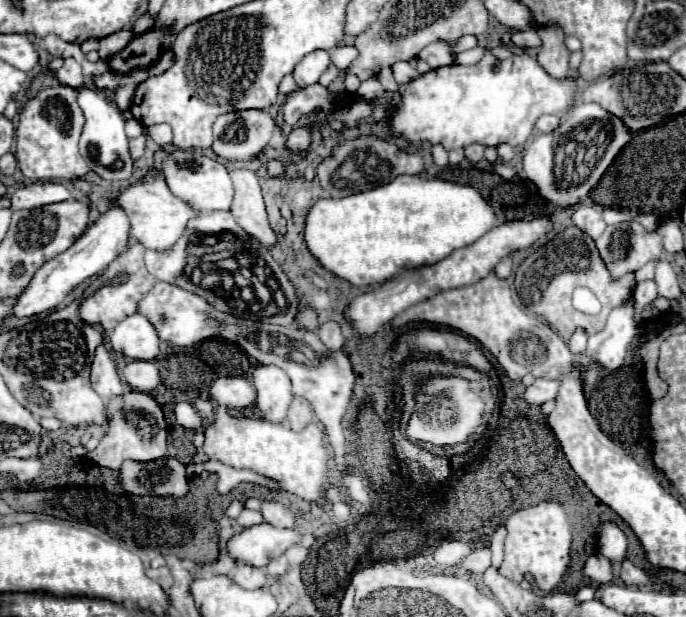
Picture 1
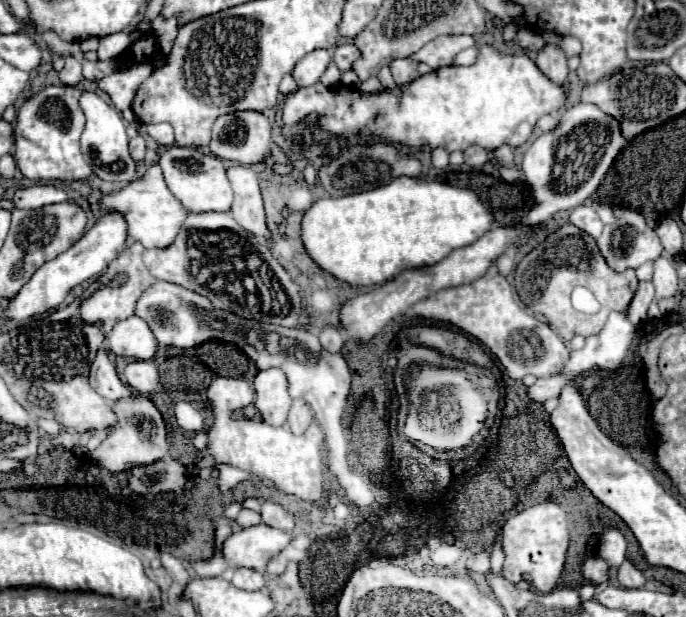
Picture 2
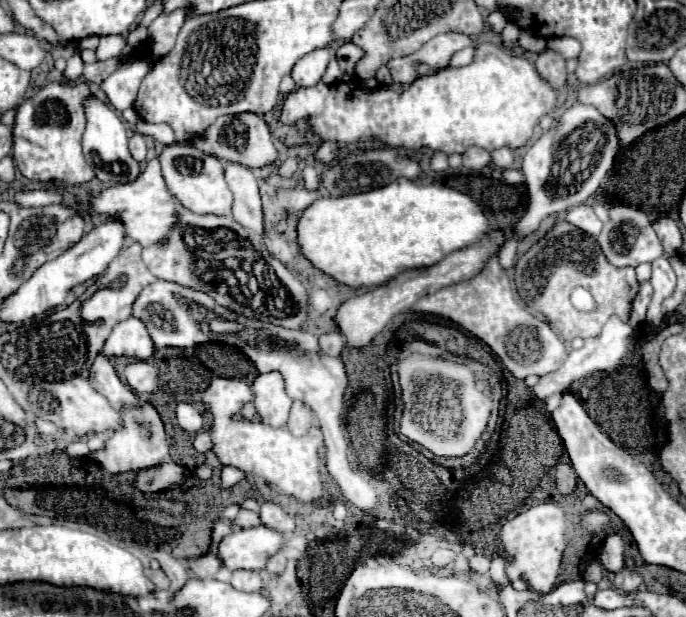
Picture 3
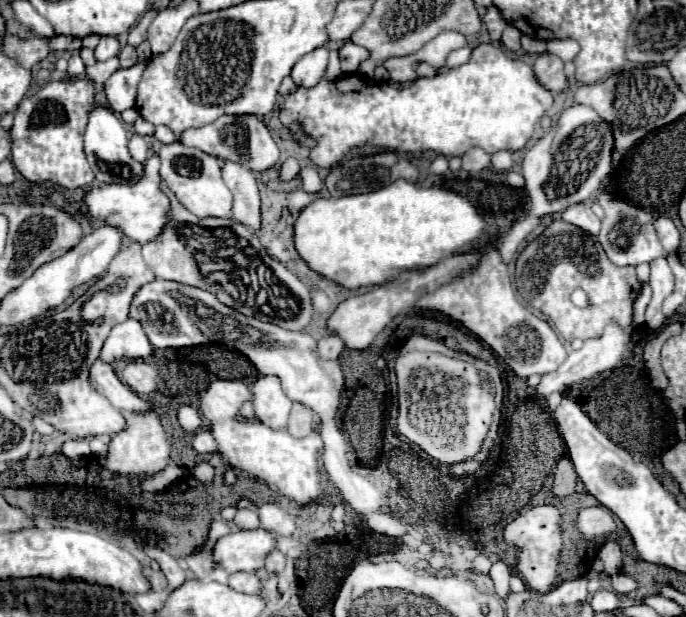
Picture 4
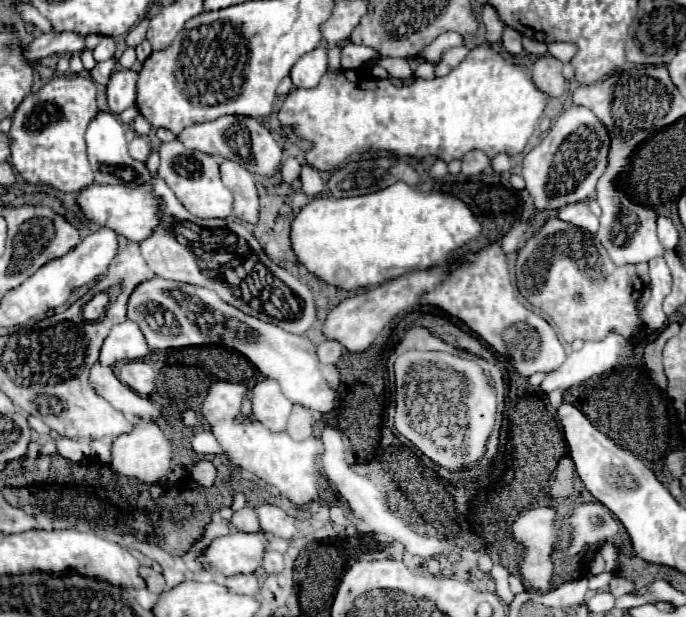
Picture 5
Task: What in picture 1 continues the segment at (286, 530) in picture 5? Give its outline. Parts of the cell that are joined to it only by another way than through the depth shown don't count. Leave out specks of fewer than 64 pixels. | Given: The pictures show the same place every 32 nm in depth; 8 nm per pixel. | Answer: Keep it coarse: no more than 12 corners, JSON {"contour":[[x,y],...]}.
{"contour":[[264,500],[262,516],[272,526],[294,528],[294,514],[280,502]]}

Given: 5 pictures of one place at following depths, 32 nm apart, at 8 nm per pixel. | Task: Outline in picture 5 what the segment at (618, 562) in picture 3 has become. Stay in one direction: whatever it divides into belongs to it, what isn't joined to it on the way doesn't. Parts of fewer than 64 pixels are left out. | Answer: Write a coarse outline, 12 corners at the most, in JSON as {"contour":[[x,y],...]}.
{"contour":[[614,544],[602,548],[606,572],[614,574],[618,566],[618,548]]}

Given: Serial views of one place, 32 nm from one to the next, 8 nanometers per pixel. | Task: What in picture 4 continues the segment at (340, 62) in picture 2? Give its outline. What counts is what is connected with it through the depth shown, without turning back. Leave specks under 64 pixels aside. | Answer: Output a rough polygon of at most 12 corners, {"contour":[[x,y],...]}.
{"contour":[[346,42],[340,46],[340,66],[344,74],[356,72],[368,58],[368,50]]}

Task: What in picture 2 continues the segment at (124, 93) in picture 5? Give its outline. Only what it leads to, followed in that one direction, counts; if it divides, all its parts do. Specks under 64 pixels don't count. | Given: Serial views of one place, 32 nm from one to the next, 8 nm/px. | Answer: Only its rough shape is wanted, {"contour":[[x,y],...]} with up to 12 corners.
{"contour":[[134,64],[98,80],[118,110],[132,106],[152,64]]}

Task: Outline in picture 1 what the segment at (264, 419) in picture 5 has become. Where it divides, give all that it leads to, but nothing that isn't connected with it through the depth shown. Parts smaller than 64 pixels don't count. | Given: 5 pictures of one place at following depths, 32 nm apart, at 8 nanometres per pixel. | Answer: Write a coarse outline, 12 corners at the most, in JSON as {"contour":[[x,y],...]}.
{"contour":[[256,364],[252,382],[262,416],[282,422],[292,402],[288,374]]}

